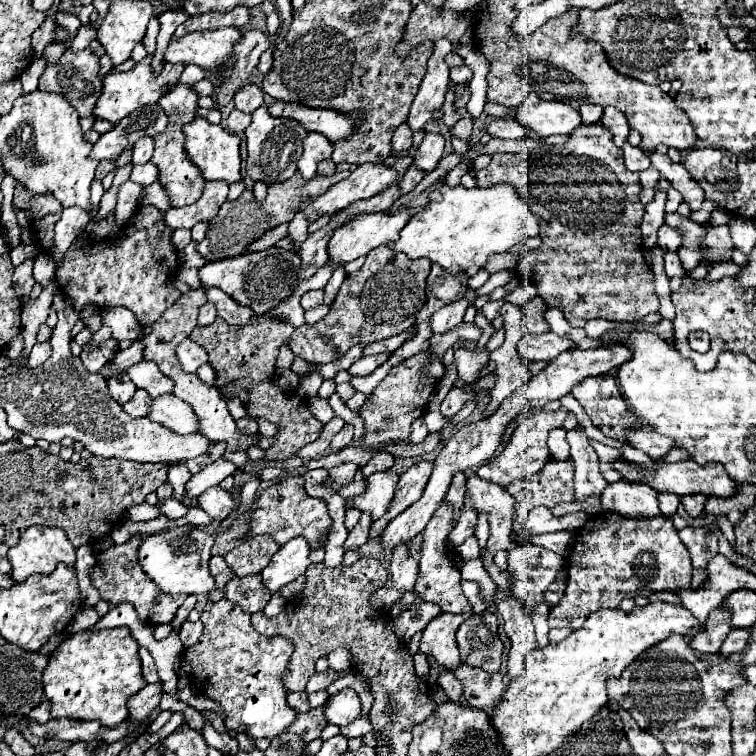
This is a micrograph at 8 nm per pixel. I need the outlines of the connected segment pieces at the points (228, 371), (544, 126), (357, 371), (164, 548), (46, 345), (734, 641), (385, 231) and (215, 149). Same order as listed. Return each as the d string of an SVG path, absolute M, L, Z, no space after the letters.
M262 316L254 324L246 324L240 328L234 328L226 320L218 318L214 324L198 326L190 334L190 338L208 352L208 364L216 372L214 386L222 392L222 396L238 398L244 404L248 416L266 418L280 426L280 432L276 436L278 442L274 442L266 450L266 460L274 462L294 457L300 448L314 442L324 428L324 424L314 418L314 414L308 410L306 402L298 394L286 396L274 382L278 350L282 342L286 342L292 336L292 332L294 332L292 324Z
M528 94L524 104L518 106L518 122L526 130L536 130L540 136L572 134L580 124L580 114L564 102L546 102L536 94Z
M388 354L364 356L364 358L360 358L348 372L350 372L350 376L368 376L368 374L372 374L378 366L382 366L386 360L388 360Z
M232 513L227 519L221 522L212 534L200 528L188 528L188 526L178 526L162 534L150 534L142 540L138 560L142 570L156 582L156 586L166 592L166 594L202 594L208 596L216 582L208 570L208 562L212 558L212 544L216 540L217 534L229 528L238 517L238 513Z
M42 342L42 344L36 344L32 348L32 354L30 354L30 360L28 360L28 368L36 368L40 366L44 360L48 360L52 354L52 348L50 348L50 342Z
M748 628L730 630L728 638L724 640L724 644L722 644L722 648L720 648L720 654L722 654L722 656L730 656L730 654L734 654L734 652L740 652L740 650L744 650L746 642L748 642Z
M402 210L396 214L366 214L356 216L344 228L336 230L328 242L330 264L344 266L360 256L366 256L380 244L388 244L398 238L402 226L418 210Z
M194 118L190 124L182 128L186 142L184 150L190 158L190 162L202 172L206 180L224 180L224 182L238 182L240 176L240 138L232 132L228 132L222 126L210 124L206 118Z

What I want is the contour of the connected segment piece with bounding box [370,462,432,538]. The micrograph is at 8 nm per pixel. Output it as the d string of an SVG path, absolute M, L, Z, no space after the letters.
M418 462L406 474L400 476L400 482L396 486L396 494L392 498L392 508L388 508L382 518L372 522L370 538L378 538L386 530L386 526L392 518L402 514L408 506L412 506L422 496L424 486L430 478L430 472L432 472L432 462Z

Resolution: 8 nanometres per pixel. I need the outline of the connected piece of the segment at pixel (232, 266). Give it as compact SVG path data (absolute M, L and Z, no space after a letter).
M272 246L262 252L240 254L236 258L224 258L220 262L206 262L200 268L200 282L202 286L216 286L224 290L238 304L250 306L258 314L266 314L274 306L292 296L298 284L298 268L300 268L300 256L296 252Z

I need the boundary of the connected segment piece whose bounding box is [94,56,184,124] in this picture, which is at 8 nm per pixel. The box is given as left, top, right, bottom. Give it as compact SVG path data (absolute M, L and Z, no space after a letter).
M146 56L142 62L136 64L134 70L130 72L114 72L114 74L108 74L104 80L102 80L102 94L94 106L94 118L100 118L100 120L108 120L112 124L120 122L120 118L126 118L128 114L132 114L136 108L140 106L148 106L148 104L156 104L162 96L164 90L170 90L178 84L178 78L184 70L184 66L176 66L176 64L164 64L164 70L160 72L160 76L154 76L152 68L150 68L150 60L152 56Z

